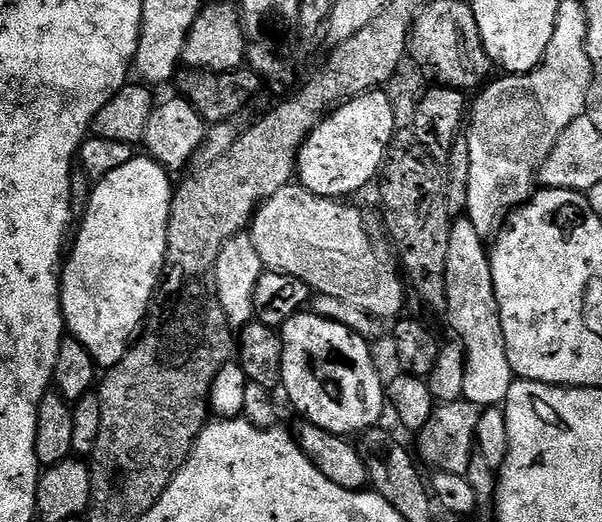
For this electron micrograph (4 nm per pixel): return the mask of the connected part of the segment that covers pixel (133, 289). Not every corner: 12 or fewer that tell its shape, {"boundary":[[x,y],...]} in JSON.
{"boundary":[[134,157],[93,186],[63,260],[67,334],[97,368],[145,326],[173,176]]}

